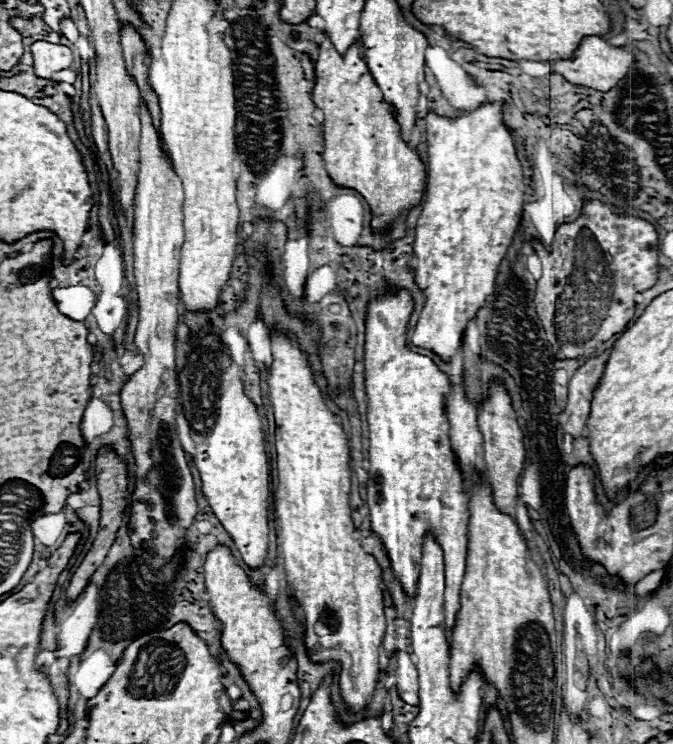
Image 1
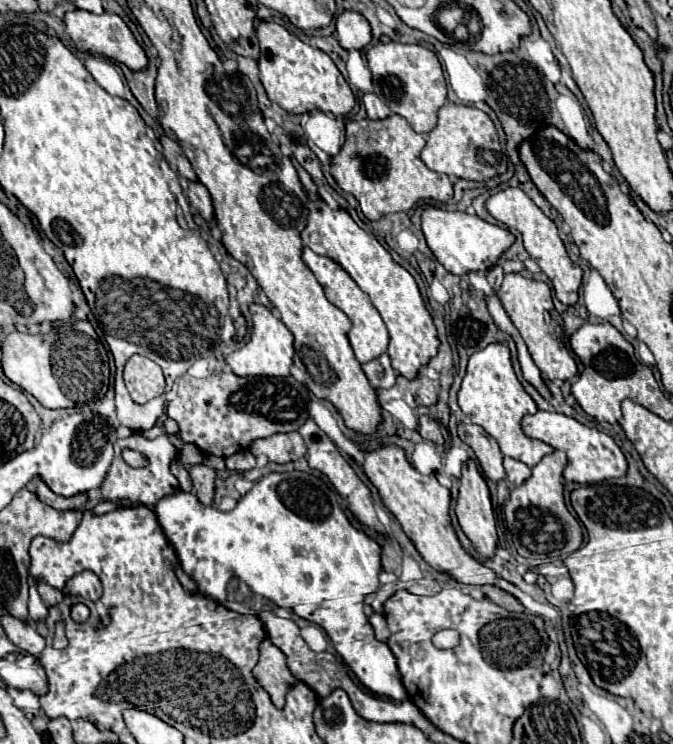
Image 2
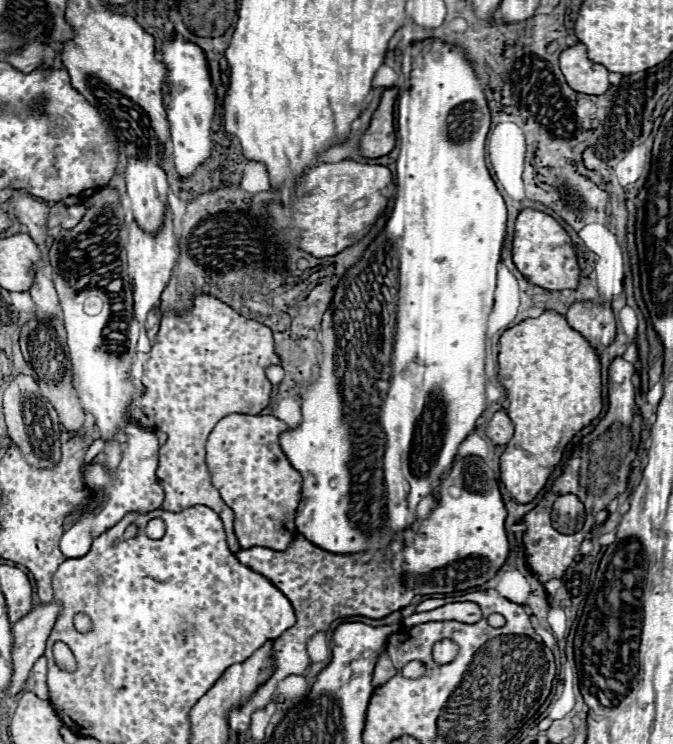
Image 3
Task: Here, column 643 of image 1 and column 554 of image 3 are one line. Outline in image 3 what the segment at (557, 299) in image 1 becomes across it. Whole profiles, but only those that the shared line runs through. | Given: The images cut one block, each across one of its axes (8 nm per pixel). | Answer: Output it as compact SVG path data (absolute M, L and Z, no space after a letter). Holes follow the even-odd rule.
M524 208L516 218L516 234L512 242L512 262L526 282L546 290L576 290L580 282L580 266L568 232L546 212Z

